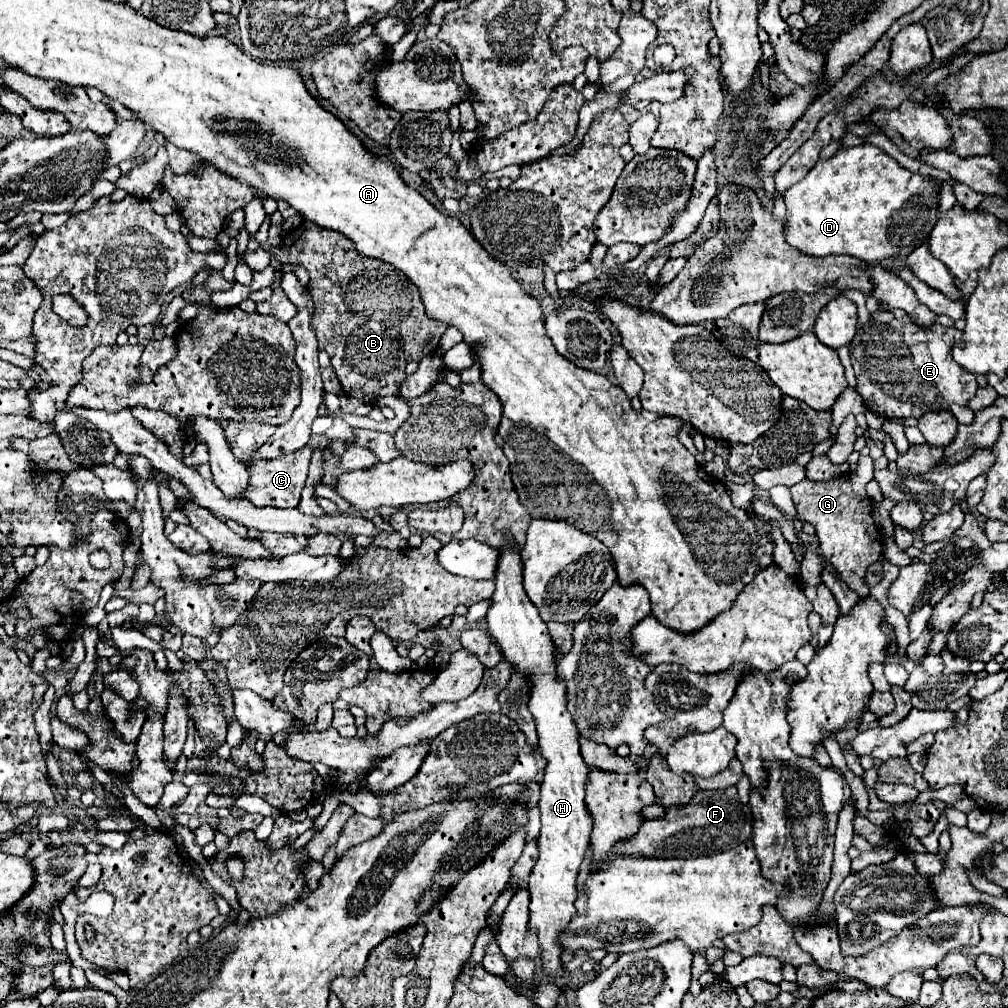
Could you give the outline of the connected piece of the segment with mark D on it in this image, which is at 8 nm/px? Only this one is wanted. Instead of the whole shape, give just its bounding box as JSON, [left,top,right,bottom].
[784,144,938,264]

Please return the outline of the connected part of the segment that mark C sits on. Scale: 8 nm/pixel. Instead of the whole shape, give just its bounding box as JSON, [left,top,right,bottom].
[246,446,312,508]

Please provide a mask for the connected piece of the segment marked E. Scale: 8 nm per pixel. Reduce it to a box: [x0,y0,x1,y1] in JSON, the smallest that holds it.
[850,316,976,418]

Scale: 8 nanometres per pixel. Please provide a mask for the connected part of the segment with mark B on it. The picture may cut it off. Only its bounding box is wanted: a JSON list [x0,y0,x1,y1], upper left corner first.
[272,220,448,402]

